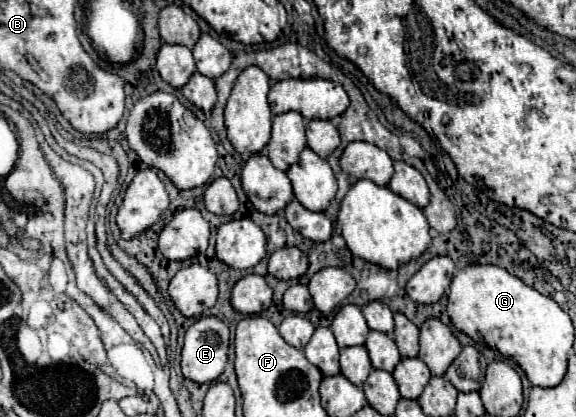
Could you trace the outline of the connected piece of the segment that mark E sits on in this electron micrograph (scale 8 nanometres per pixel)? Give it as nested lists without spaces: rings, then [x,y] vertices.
[[[204,316],[196,320],[186,330],[186,336],[184,336],[182,360],[180,360],[184,378],[198,384],[210,384],[212,380],[216,380],[228,362],[228,342],[230,342],[230,332],[222,320],[218,320],[216,316]]]

